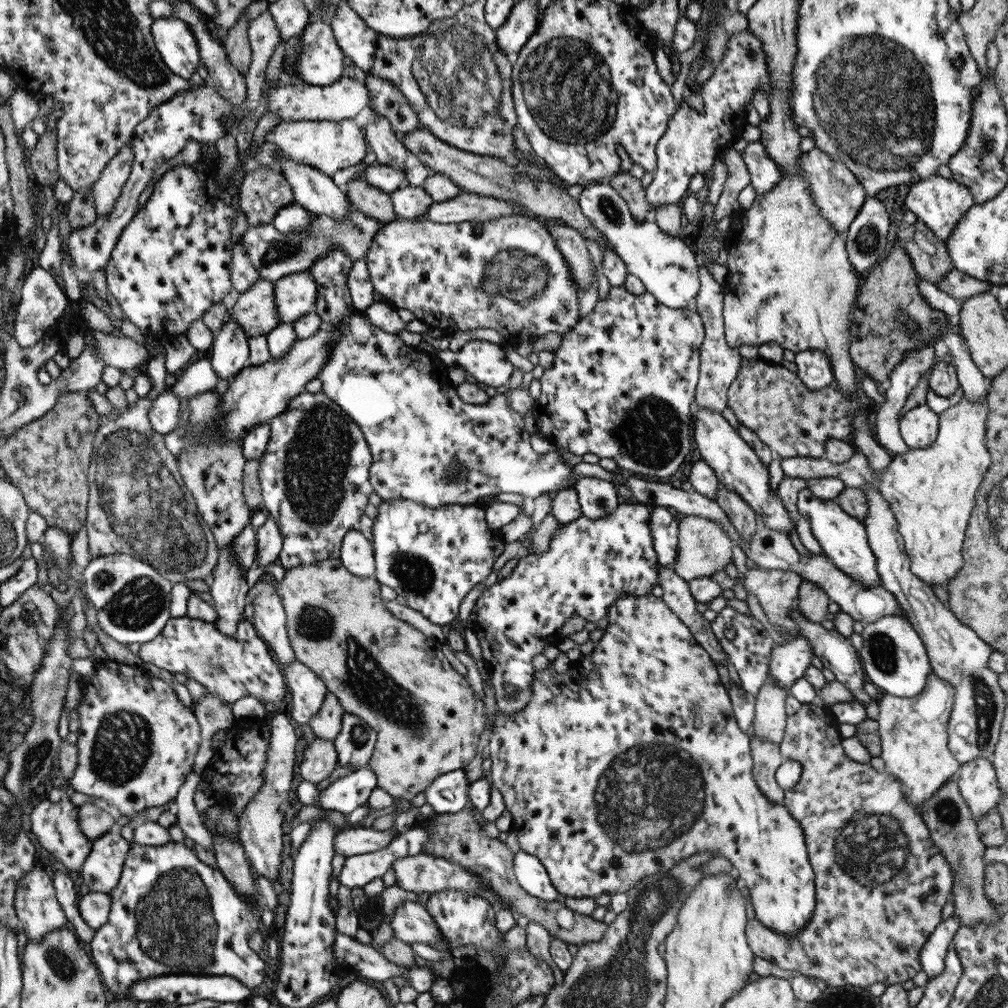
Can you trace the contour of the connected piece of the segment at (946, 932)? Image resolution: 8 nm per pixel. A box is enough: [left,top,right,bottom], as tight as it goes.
[920,916,960,979]

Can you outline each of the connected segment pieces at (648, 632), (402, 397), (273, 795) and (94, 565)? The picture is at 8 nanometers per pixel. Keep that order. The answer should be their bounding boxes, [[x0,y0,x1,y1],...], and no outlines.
[[486,593,816,938],[318,311,579,508],[238,710,300,881],[82,553,174,645]]

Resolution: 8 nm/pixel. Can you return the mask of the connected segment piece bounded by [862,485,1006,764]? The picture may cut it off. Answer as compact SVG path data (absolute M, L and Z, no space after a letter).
M864 487L868 500L868 515L863 526L870 549L875 557L881 586L892 592L906 613L906 620L924 641L932 673L954 685L954 708L948 724L948 747L960 764L976 757L991 758L1004 718L1006 698L998 685L998 674L987 668L994 648L986 644L969 626L960 622L955 614L935 596L933 588L926 585L910 571L910 558L905 552L905 543L898 531L898 522L890 503L884 495L870 487Z

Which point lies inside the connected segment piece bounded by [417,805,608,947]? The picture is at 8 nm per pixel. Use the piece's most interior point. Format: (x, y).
(460, 838)

